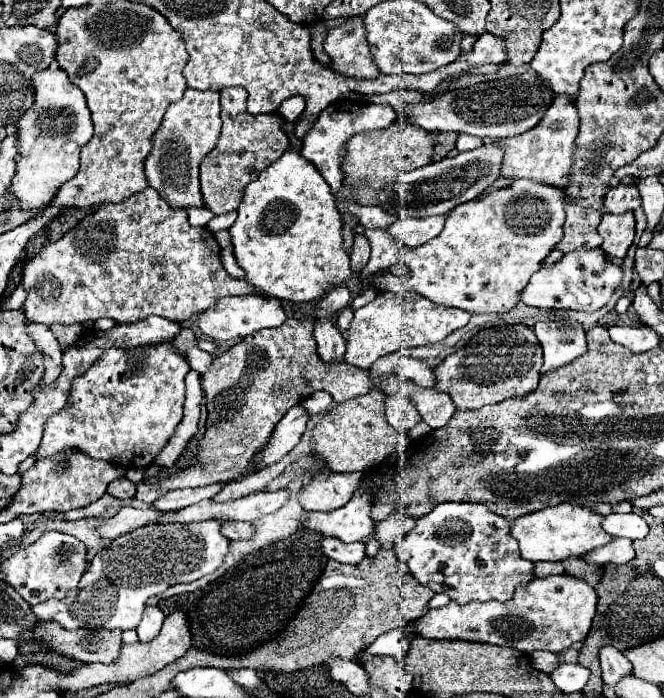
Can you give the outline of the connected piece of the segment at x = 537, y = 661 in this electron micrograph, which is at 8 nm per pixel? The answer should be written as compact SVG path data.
M536 651L530 655L530 661L534 665L534 669L542 671L542 673L550 673L560 661L556 657L556 653L546 653L546 651Z

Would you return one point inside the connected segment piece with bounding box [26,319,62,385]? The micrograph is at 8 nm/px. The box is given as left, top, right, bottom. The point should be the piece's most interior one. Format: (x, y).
(50, 348)

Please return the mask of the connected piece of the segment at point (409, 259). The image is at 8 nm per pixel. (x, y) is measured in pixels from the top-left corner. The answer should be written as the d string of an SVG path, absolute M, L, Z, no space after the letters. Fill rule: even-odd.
M518 179L508 187L494 189L488 195L458 205L448 213L446 225L438 237L406 253L398 251L398 245L394 243L394 239L390 239L388 229L366 229L364 235L370 241L372 255L368 265L364 267L368 271L362 271L362 275L386 271L396 263L406 263L410 267L410 273L404 279L406 291L420 293L434 303L446 307L458 307L468 313L506 313L520 301L518 299L520 291L528 285L530 277L540 269L540 263L552 251L552 247L562 239L562 225L564 225L562 201L564 201L562 189L528 179Z

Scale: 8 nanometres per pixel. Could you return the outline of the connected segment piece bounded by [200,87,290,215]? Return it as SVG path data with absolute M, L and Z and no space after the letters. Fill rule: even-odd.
M228 87L220 91L222 103L222 131L216 147L204 157L200 165L200 187L206 207L216 213L236 211L242 203L244 189L250 181L258 177L270 163L280 159L284 151L290 147L288 133L284 131L286 119L278 113L266 115L250 115L246 111L246 89L244 87Z

